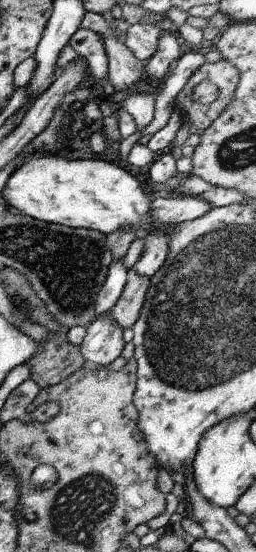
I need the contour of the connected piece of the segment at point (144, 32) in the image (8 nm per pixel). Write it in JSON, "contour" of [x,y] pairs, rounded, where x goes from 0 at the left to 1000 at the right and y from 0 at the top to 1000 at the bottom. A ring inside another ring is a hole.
{"contour":[[[516,43],[480,60],[480,80],[527,105],[566,112],[613,91],[617,69],[637,60],[609,45]]]}

